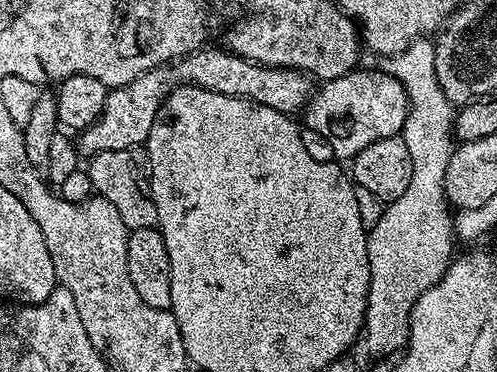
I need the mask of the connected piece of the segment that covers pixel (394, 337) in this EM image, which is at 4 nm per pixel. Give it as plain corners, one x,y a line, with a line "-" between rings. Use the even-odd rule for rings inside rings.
417,41
400,55
391,56
386,64
388,74
395,77
408,94
409,109
402,138
406,149
410,149
412,176
410,185
406,185
406,193
402,193
402,197
385,206
378,225
367,228
368,260
372,280
364,314
362,343
368,346
372,355
392,355
395,351
400,353
407,348
410,319
418,297
422,297
426,289
439,283
454,258
454,215
444,197
444,178
454,150
454,105
446,97
446,93
442,93
442,85
438,85
438,73
434,73
435,52
436,48
431,42

